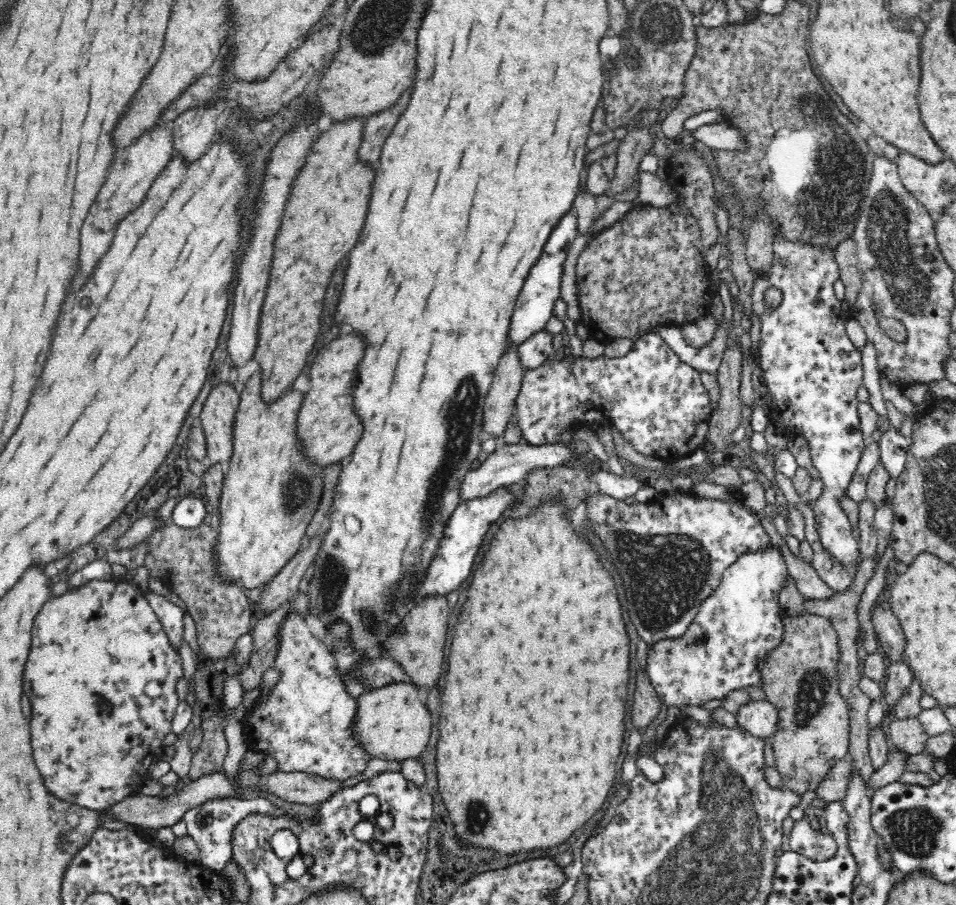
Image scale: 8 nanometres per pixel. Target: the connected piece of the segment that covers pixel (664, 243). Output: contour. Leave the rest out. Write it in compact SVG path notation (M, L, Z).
M649 205L635 206L623 218L614 224L612 228L601 231L594 235L591 240L586 244L586 248L582 250L580 257L577 259L575 267L577 277L577 287L579 296L579 305L581 308L581 322L587 329L589 338L593 338L599 342L607 342L618 338L632 339L633 336L638 334L649 333L655 327L662 327L666 324L678 324L683 326L685 323L692 323L700 317L710 313L710 308L713 306L713 297L715 296L715 286L713 277L711 277L703 252L701 248L701 231L696 223L696 220L690 214L672 214L669 208L654 208Z

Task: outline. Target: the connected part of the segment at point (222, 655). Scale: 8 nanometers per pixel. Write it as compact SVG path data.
M202 523L199 527L180 528L178 525L160 527L147 536L149 553L145 567L150 576L162 582L186 604L186 611L197 628L200 653L206 659L227 659L240 638L250 632L252 611L248 597L235 580L227 580L217 570L215 546L219 529Z

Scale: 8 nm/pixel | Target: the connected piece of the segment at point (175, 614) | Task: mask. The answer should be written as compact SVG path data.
M149 591L145 597L158 615L158 620L162 624L164 633L168 635L172 649L180 655L182 642L185 640L182 609L152 591Z

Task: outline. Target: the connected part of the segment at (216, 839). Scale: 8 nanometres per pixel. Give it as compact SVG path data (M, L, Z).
M226 797L205 802L201 806L188 810L183 821L187 824L187 834L194 839L199 848L202 867L216 872L218 875L221 874L221 871L232 856L232 843L230 843L232 830L236 828L236 824L240 820L253 813L268 814L274 817L287 816L282 808L272 804L269 799L263 798L240 799Z

